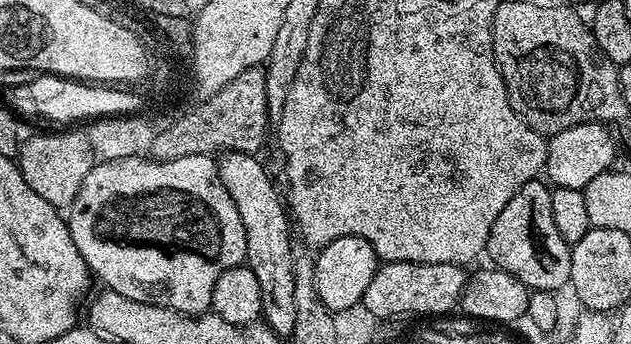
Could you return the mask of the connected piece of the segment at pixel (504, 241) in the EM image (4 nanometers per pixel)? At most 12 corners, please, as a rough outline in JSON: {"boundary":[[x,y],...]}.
{"boundary":[[520,186],[492,222],[486,252],[527,288],[570,282],[571,245],[551,189]]}

